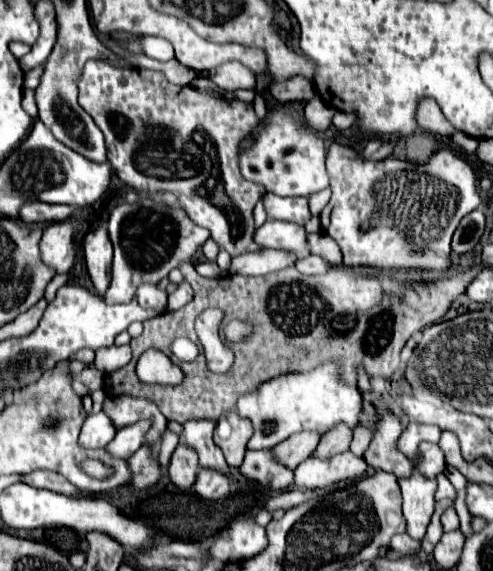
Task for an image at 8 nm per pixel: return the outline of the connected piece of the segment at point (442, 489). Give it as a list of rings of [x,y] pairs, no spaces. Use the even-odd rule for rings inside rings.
[[[438,474],[438,490],[436,490],[434,497],[436,502],[442,500],[442,498],[456,500],[456,490],[452,488],[450,480],[444,474]]]

